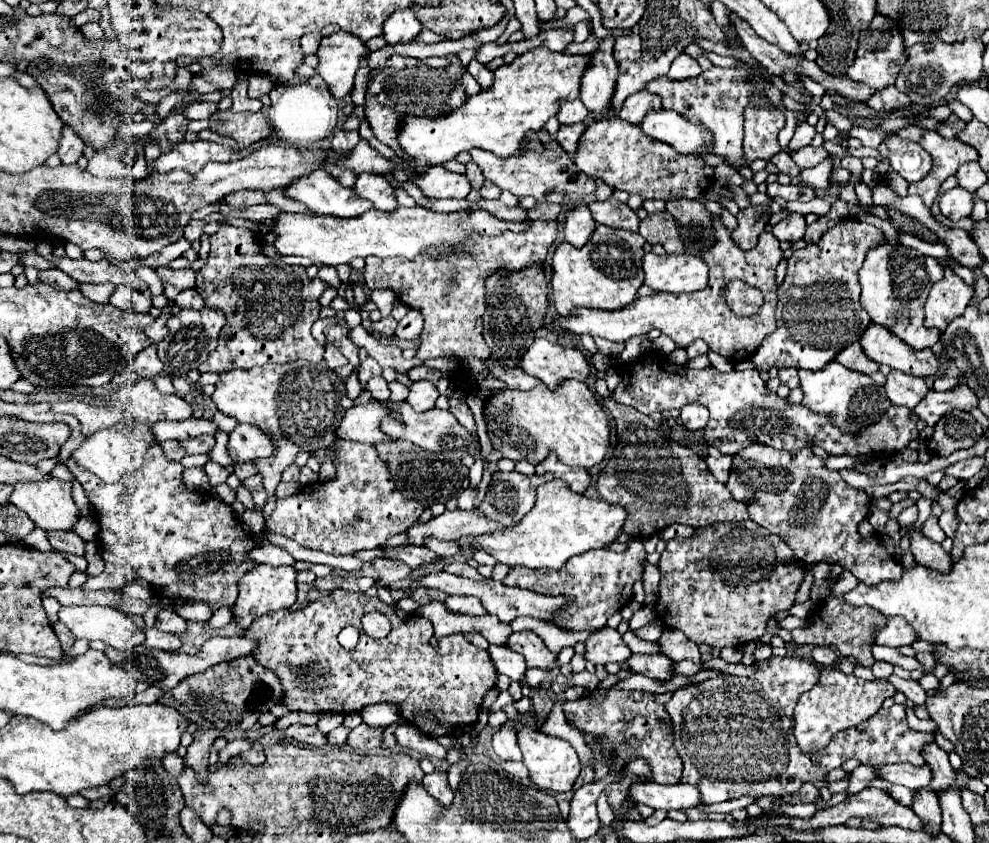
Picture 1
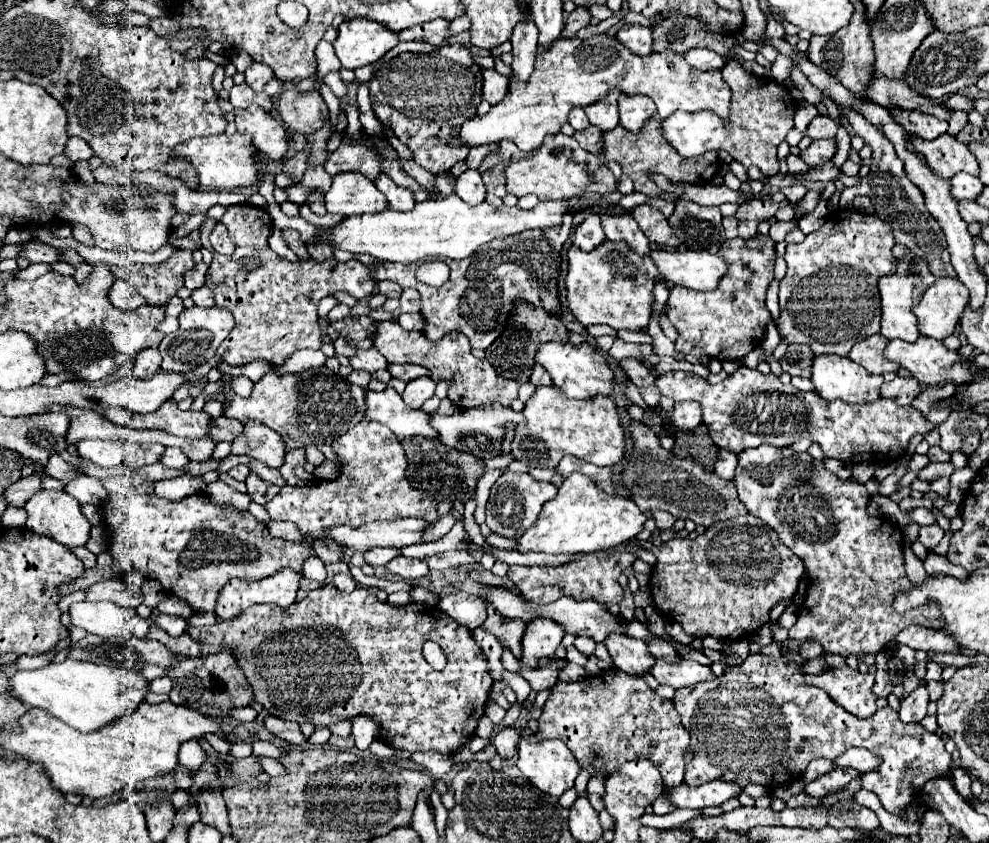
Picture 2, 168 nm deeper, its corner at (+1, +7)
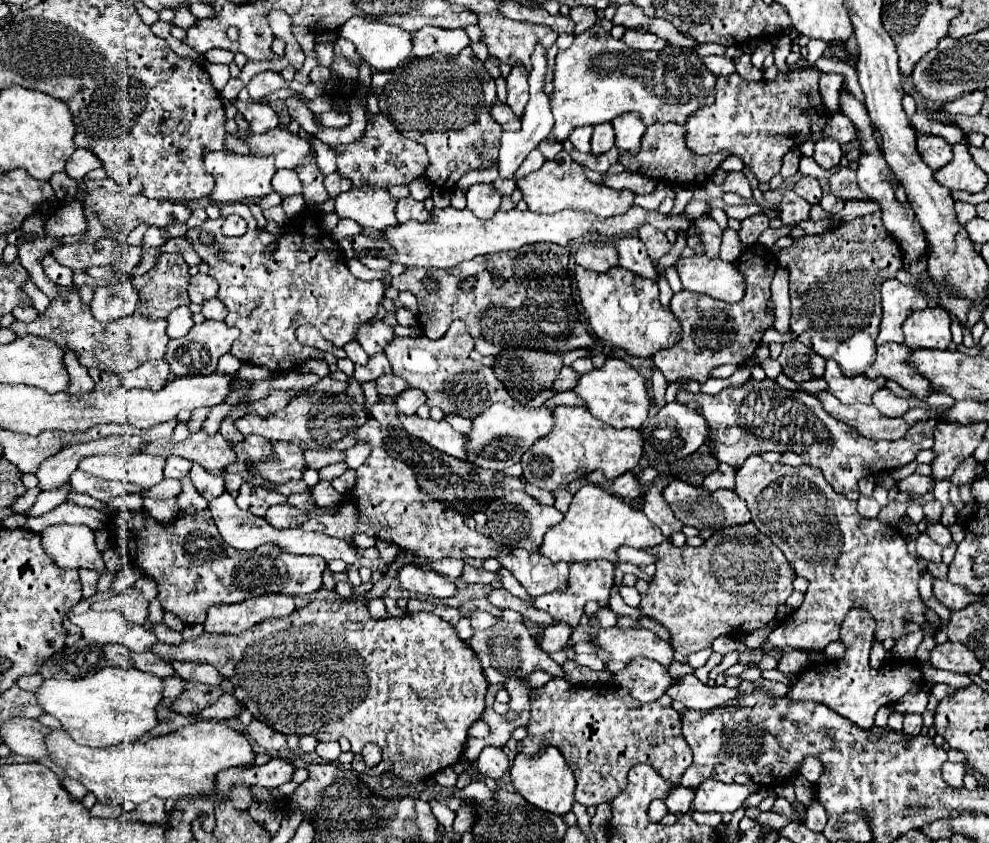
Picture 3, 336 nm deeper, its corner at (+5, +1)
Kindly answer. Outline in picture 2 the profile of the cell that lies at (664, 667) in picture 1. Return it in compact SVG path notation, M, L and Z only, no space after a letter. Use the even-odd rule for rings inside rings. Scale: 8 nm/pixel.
M656 657L656 663L654 663L654 669L650 669L650 675L658 683L672 685L674 689L714 679L714 673L706 665L700 665L700 663L690 661L690 659L680 659L674 663L668 663L662 657Z

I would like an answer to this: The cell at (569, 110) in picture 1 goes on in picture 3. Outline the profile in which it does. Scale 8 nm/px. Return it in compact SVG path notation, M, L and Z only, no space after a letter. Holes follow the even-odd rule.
M576 127L576 131L572 131L572 135L570 135L570 141L580 153L588 153L590 151L590 137L592 137L590 127Z

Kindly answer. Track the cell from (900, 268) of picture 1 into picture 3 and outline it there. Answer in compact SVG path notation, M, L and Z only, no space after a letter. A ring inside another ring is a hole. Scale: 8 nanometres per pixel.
M888 279L882 283L882 321L880 335L876 339L882 343L902 343L902 323L910 315L910 311L926 309L926 295L912 285L904 285L896 279Z

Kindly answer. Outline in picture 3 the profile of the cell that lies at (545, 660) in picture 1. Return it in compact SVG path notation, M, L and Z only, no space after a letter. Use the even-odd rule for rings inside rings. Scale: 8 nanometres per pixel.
M554 623L552 627L546 627L544 637L540 641L540 647L546 653L554 653L554 651L568 651L572 653L572 645L570 645L570 637L572 637L572 627L566 623Z

